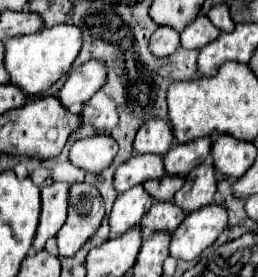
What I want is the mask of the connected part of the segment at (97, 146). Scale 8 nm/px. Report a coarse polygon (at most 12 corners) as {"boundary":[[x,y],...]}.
{"boundary":[[109,135],[77,139],[69,161],[99,175],[117,155]]}

